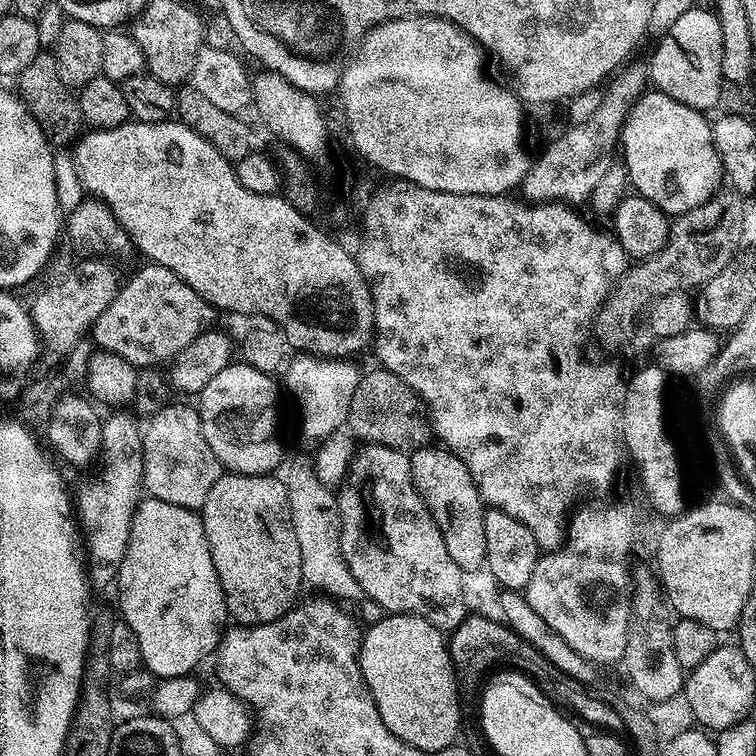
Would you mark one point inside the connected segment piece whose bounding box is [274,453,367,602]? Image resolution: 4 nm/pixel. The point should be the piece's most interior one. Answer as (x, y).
(315, 514)

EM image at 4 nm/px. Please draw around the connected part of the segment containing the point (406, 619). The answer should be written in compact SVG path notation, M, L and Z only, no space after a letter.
M384 614L360 642L360 669L362 678L382 714L382 722L402 742L414 746L422 754L435 754L457 743L460 732L460 695L462 689L448 653L445 633L426 618L407 614Z

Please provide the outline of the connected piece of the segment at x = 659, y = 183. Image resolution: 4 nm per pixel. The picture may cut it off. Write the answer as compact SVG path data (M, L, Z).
M648 90L637 98L624 119L618 148L622 156L624 152L622 163L628 171L629 185L669 217L702 206L721 187L724 167L714 146L709 117L682 106L665 92Z

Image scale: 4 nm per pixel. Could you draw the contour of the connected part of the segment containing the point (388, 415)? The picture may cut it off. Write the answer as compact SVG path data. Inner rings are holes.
M379 366L373 368L373 372L365 371L361 375L358 386L354 390L354 398L350 398L347 427L351 435L364 444L381 444L387 448L415 450L425 447L431 441L428 439L431 436L433 439L434 436L434 425L426 401L413 388L406 386L406 382L402 382L402 378L398 378L393 372L387 372Z

